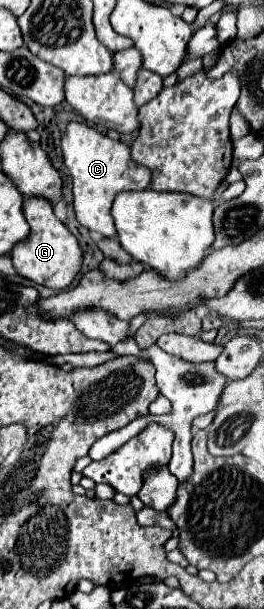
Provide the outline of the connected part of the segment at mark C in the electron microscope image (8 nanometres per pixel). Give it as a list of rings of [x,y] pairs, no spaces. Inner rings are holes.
[[[79,122],[67,124],[61,138],[61,152],[63,164],[73,178],[73,208],[79,224],[87,230],[95,230],[107,238],[113,238],[117,234],[111,216],[111,204],[115,194],[121,190],[145,190],[151,182],[151,172],[145,166],[133,162],[127,144],[111,140],[95,128]]]

